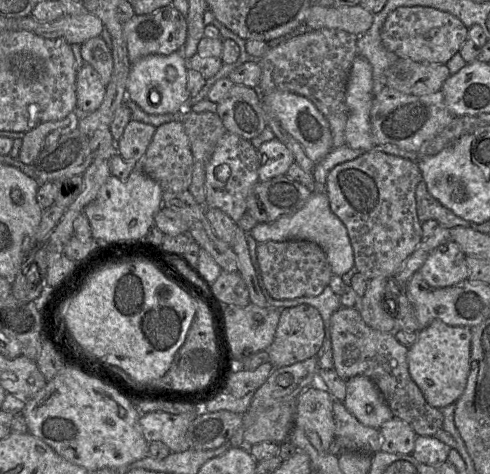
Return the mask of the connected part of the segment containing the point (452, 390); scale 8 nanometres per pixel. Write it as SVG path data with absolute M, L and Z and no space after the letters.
M435 319L417 334L417 339L407 351L411 378L432 407L442 409L456 403L466 387L470 371L471 328L450 326Z

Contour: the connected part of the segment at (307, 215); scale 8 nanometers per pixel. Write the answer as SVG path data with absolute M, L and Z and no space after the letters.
M313 190L305 205L296 213L284 215L269 223L258 222L250 231L258 242L306 240L319 245L325 252L333 275L341 276L354 266L354 252L344 223L332 212L325 190Z

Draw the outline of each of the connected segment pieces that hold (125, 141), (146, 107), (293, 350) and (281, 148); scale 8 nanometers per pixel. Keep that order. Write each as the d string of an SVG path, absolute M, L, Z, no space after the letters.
M131 120L125 127L122 137L116 141L117 153L129 162L140 163L153 138L153 135L155 134L155 131L156 127L150 124Z
M183 49L170 55L148 55L131 64L127 80L127 99L148 114L182 113L192 98L187 89L188 60Z
M300 304L281 311L275 337L266 349L274 368L290 366L316 356L324 340L324 324L319 311L310 305Z
M276 137L264 142L258 149L258 178L265 182L287 173L295 162L290 150Z

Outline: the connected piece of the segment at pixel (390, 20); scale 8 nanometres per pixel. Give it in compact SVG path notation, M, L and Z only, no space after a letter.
M398 7L386 17L380 32L384 47L398 58L446 64L468 38L468 28L453 14L433 7Z

